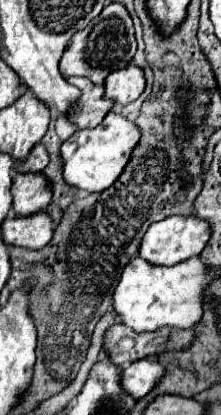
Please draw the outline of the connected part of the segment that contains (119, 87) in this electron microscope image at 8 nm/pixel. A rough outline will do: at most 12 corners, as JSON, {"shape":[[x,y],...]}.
{"shape":[[126,66],[106,78],[106,96],[118,106],[144,90],[144,72]]}

